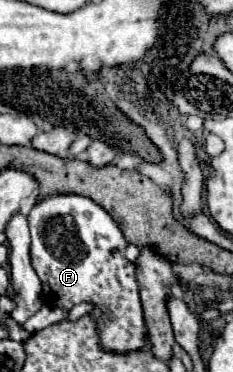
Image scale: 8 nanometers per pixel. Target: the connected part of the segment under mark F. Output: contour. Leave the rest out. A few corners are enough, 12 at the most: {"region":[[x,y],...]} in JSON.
{"region":[[91,198],[29,212],[49,306],[91,302],[99,344],[145,348],[135,264]]}

